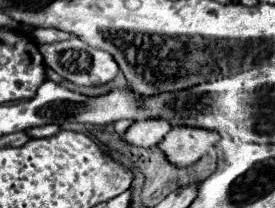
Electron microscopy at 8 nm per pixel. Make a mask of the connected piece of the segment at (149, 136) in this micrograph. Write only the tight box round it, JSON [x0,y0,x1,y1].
[122,119,170,147]

